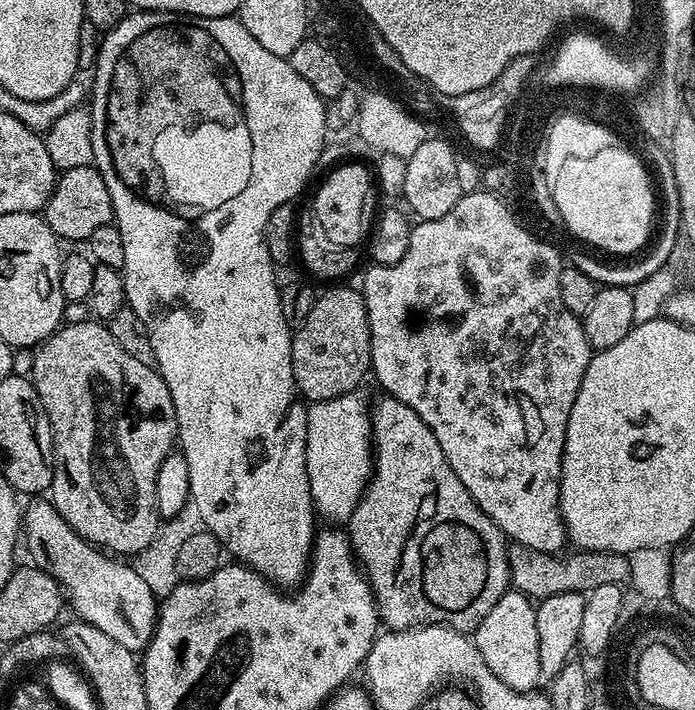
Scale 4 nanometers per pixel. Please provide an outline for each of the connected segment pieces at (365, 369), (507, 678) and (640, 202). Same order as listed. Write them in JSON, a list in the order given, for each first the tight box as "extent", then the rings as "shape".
[{"extent":[292,286,372,402],"shape":[[[332,286],[329,292],[321,291],[314,302],[314,310],[295,329],[292,338],[292,365],[296,391],[305,401],[315,402],[345,396],[347,392],[356,392],[363,382],[364,375],[369,375],[372,366],[372,339],[370,322],[366,314],[366,302],[363,291],[352,288]]]},{"extent":[474,590,541,692],"shape":[[[509,590],[498,602],[494,602],[494,610],[482,618],[482,622],[474,629],[476,648],[482,654],[486,666],[506,682],[516,692],[531,692],[541,683],[540,667],[538,666],[538,622],[536,621],[536,604],[521,592]]]},{"extent":[553,147,658,256],"shape":[[[631,147],[625,152],[600,152],[600,156],[593,160],[576,160],[576,164],[568,164],[568,168],[564,168],[564,176],[560,176],[560,184],[556,184],[553,201],[557,203],[563,226],[568,227],[578,239],[604,252],[617,252],[624,256],[627,252],[638,251],[652,232],[652,211],[657,211],[658,200],[656,196],[652,197],[654,184],[651,182],[646,178],[643,162]]]}]

